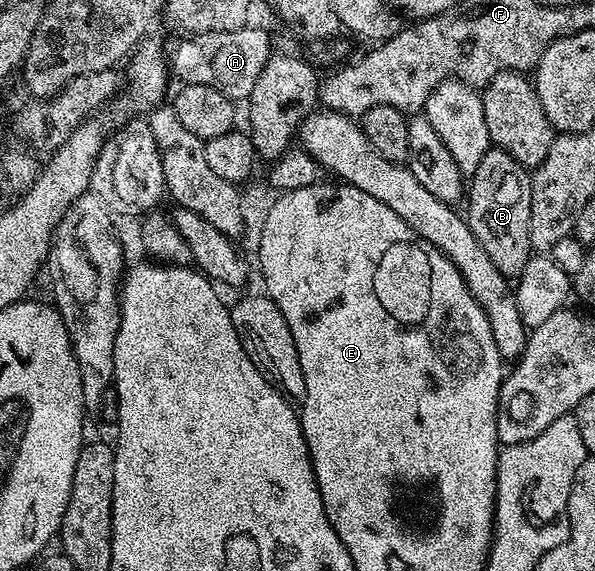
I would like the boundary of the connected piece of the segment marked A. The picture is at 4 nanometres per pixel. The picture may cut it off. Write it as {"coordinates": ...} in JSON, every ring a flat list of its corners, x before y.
{"coordinates":[[245,26,238,30,226,30,225,32,198,32,189,35,176,49,170,52,170,72,177,81,198,86,214,86,214,90,222,90,234,102,247,101,248,95,254,90,254,82,258,82,258,74,266,66,266,62,272,57,274,45,264,28,252,28]]}

